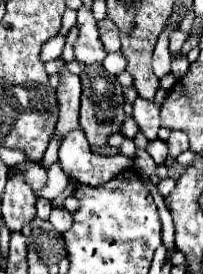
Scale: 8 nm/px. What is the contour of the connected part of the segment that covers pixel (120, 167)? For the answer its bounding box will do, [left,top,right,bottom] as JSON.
[59,132,131,184]

